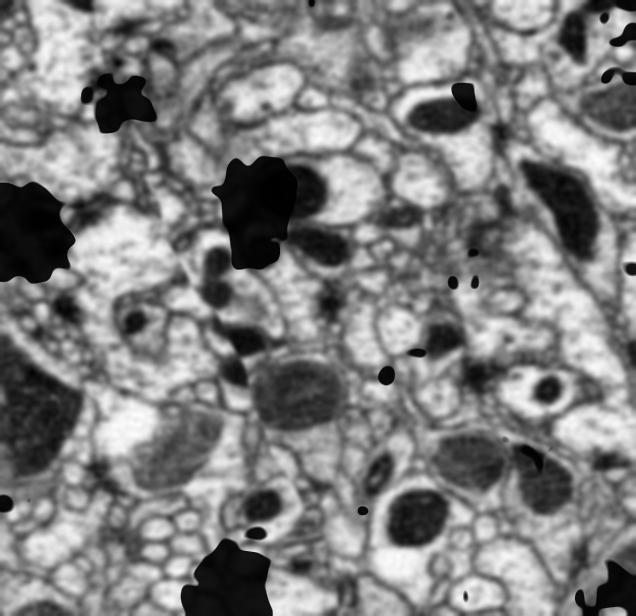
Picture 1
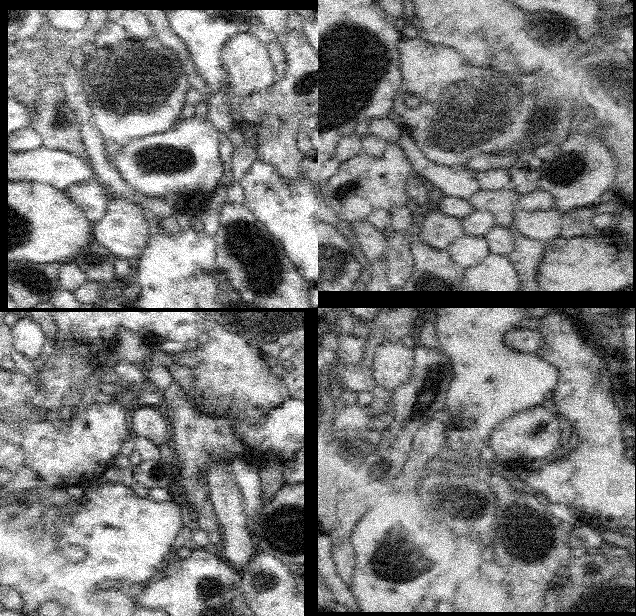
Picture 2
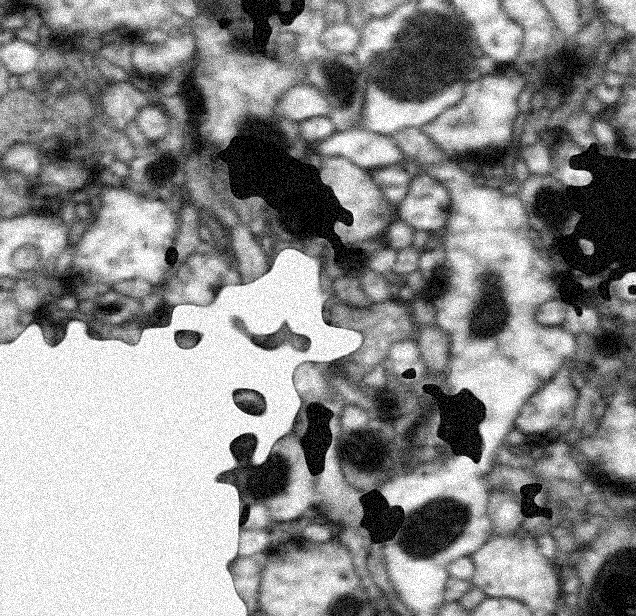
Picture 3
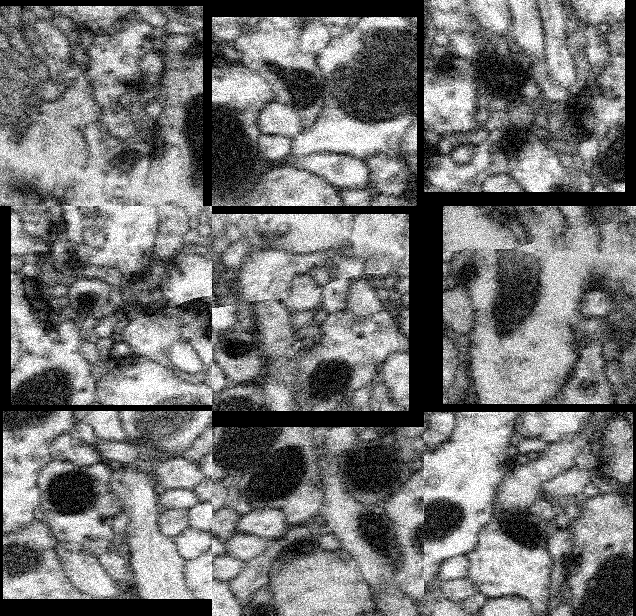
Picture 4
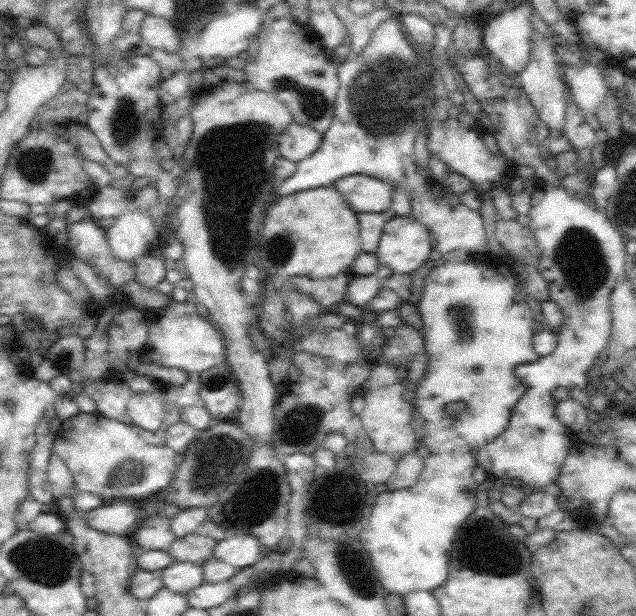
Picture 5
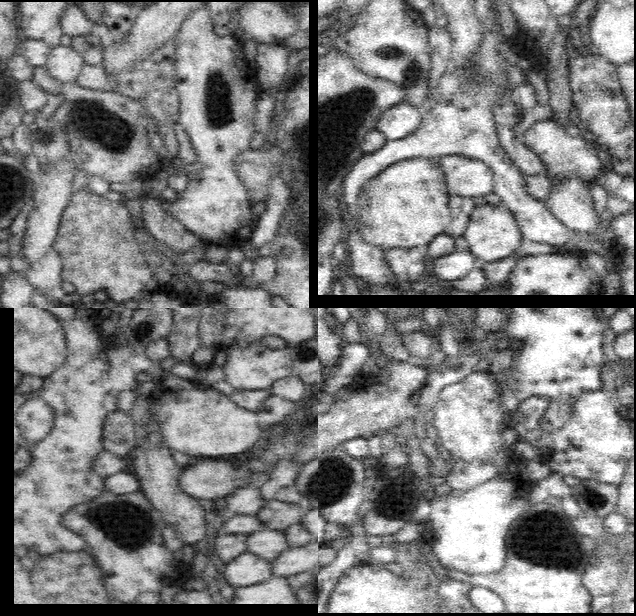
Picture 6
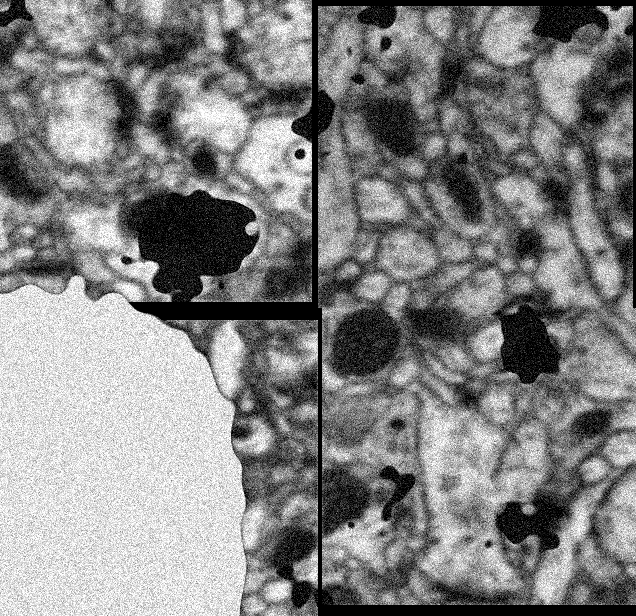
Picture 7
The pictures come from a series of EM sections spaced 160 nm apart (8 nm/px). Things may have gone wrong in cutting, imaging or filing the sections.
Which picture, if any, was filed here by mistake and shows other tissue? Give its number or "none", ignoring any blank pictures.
none

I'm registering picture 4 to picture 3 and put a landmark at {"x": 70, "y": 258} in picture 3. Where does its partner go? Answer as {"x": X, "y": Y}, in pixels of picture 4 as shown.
{"x": 58, "y": 243}

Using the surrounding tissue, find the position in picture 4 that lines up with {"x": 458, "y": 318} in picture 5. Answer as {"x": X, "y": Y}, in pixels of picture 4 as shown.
{"x": 518, "y": 273}

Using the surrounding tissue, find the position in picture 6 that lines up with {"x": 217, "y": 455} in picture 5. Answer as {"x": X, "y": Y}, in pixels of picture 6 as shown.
{"x": 302, "y": 425}

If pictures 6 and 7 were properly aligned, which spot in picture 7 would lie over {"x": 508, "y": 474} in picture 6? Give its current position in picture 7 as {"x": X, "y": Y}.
{"x": 123, "y": 160}

